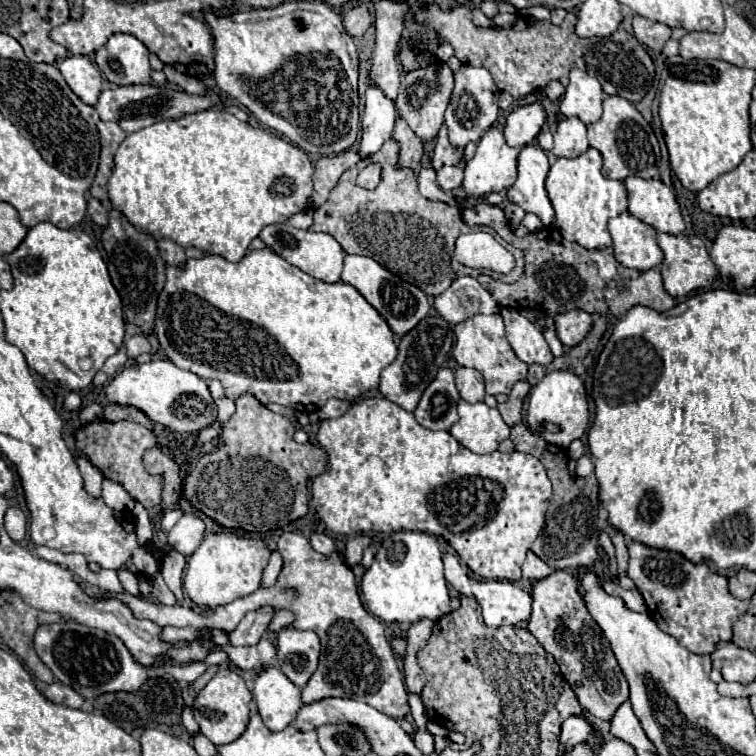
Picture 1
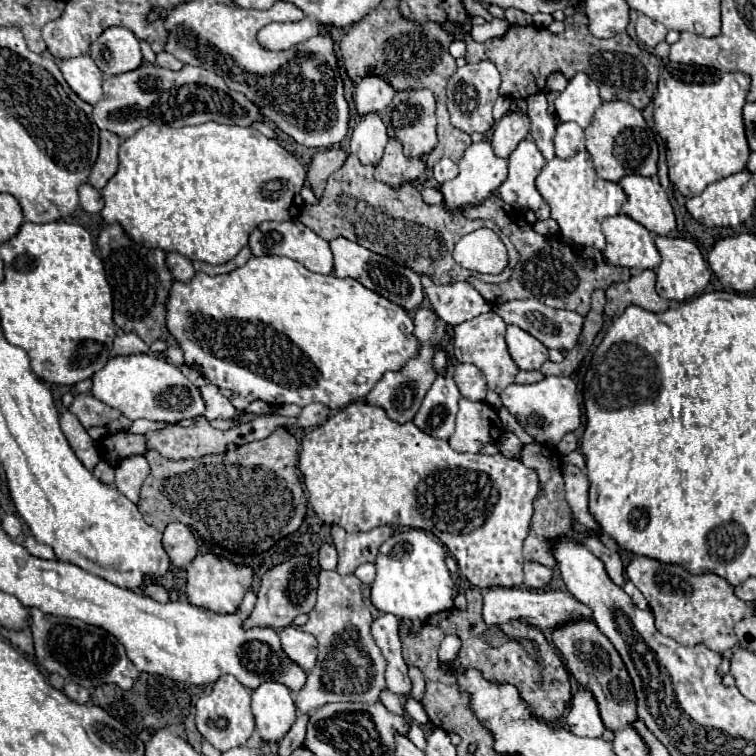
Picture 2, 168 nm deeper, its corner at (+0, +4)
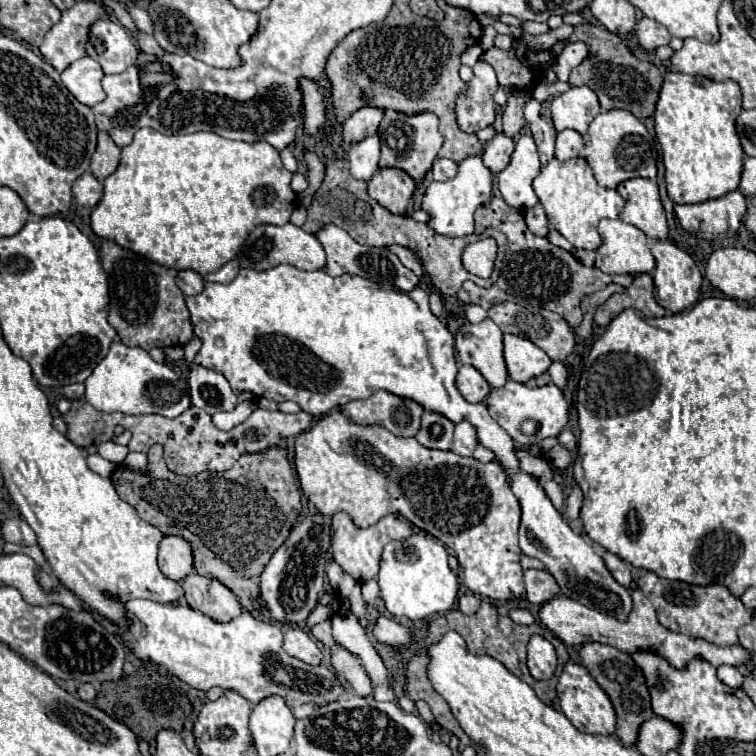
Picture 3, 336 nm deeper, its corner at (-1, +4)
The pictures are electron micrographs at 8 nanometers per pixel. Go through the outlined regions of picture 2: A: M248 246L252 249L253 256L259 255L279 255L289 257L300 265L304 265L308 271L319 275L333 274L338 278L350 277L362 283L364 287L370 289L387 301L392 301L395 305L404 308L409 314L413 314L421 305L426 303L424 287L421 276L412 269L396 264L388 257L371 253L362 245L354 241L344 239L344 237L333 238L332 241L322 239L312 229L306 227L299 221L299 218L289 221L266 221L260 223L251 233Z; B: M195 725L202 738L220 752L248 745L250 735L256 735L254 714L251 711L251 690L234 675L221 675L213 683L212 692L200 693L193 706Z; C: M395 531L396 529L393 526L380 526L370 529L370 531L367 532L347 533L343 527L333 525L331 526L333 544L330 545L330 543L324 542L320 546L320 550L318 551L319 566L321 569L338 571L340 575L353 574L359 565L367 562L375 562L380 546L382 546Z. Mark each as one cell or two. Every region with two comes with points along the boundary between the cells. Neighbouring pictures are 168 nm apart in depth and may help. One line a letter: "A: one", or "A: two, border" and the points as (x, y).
A: two, border (329, 241), (333, 255), (333, 273)
B: one
C: two, border (333, 544), (338, 557), (335, 570)

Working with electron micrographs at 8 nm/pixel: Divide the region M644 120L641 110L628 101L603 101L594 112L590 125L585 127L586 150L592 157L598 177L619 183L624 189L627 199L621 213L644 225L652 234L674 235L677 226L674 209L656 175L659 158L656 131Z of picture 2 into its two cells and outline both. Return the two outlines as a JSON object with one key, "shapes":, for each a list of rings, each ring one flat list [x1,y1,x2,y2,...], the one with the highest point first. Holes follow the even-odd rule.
{"shapes":[[[603,101,594,112,594,118,585,127,586,150,592,157,596,173,601,179,619,183,626,175,657,178,659,158,656,131,644,121,641,110,628,101]],[[626,175,619,181,626,201,621,213,638,221,652,234,669,236,676,233,676,217,669,195,658,178]]]}

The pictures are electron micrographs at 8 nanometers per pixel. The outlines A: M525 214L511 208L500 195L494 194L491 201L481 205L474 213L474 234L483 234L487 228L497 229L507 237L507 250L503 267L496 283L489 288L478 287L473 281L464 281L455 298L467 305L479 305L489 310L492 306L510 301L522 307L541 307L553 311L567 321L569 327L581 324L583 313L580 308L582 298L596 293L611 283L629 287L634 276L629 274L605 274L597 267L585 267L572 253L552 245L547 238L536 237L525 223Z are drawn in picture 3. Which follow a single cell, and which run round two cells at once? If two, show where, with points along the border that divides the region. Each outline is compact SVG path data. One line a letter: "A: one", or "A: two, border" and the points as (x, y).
A: one

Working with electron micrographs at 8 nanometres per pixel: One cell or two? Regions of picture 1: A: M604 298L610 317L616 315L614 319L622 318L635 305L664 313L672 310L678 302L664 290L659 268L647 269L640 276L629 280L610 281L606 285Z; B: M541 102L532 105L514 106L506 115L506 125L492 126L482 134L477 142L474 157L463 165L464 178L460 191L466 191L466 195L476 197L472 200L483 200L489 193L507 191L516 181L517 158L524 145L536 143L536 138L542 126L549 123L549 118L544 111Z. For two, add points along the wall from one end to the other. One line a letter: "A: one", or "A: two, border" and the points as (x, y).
A: one
B: two, border (501, 125), (505, 142), (509, 146), (520, 149)

